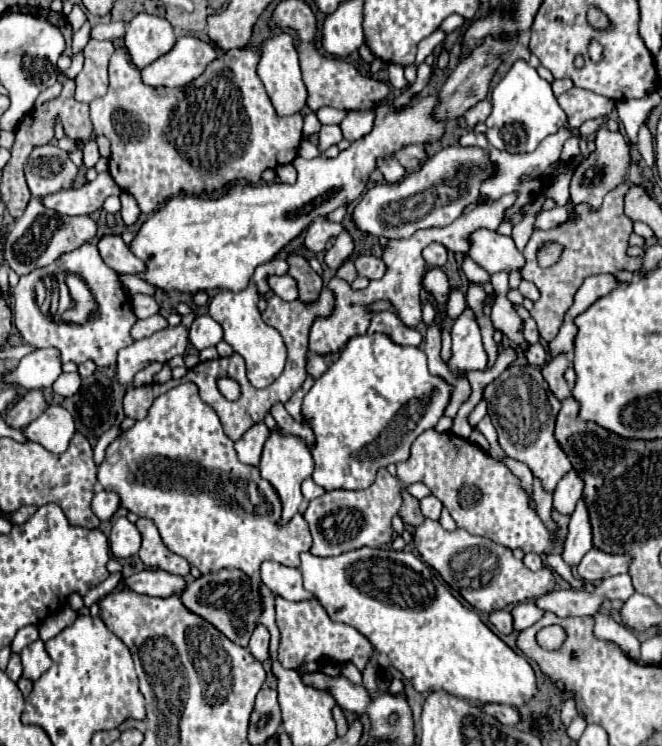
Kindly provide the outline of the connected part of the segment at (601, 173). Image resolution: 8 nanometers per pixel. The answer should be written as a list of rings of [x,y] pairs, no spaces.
[[[599,129],[597,131],[597,137],[595,137],[595,143],[597,143],[597,149],[577,165],[577,169],[573,171],[573,177],[571,177],[571,201],[575,205],[579,203],[587,203],[591,209],[597,209],[601,207],[601,201],[603,197],[613,191],[617,185],[623,183],[625,179],[625,173],[629,169],[629,147],[627,147],[627,139],[625,135],[621,135],[619,131],[613,133],[609,129]]]

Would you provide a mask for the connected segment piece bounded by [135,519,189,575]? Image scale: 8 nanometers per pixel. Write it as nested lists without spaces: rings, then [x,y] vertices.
[[[139,519],[135,525],[143,537],[139,557],[145,563],[145,567],[163,569],[163,571],[175,573],[175,575],[189,573],[189,563],[183,557],[169,551],[169,547],[163,543],[163,539],[161,539],[161,535],[151,519]]]

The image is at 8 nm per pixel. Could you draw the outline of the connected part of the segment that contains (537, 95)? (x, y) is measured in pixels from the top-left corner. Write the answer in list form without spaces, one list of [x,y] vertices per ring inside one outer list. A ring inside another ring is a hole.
[[[517,61],[509,69],[509,73],[499,81],[499,85],[491,93],[491,103],[493,103],[493,111],[485,121],[485,125],[487,125],[485,135],[487,135],[487,141],[499,151],[529,153],[547,135],[557,133],[567,123],[567,115],[559,107],[559,103],[557,103],[557,99],[555,99],[555,95],[551,91],[551,85],[545,79],[541,79],[537,75],[537,71],[533,67],[529,67],[525,61]],[[509,127],[513,129],[515,137],[519,133],[519,145],[515,145],[515,147],[507,143]]]

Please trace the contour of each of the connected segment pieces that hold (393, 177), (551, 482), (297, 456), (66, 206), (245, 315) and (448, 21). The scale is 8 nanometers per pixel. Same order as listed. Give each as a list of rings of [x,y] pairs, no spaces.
[[[381,159],[381,163],[377,163],[377,167],[389,183],[399,183],[407,175],[405,167],[401,163],[397,163],[397,159]]]
[[[511,365],[493,383],[487,385],[485,401],[487,413],[507,457],[525,463],[531,469],[531,473],[541,481],[543,489],[547,493],[553,493],[563,475],[571,471],[571,463],[553,439],[553,423],[561,403],[549,391],[549,385],[543,379],[541,369],[533,365]]]
[[[271,433],[269,441],[263,447],[263,457],[261,457],[261,463],[259,463],[259,471],[261,471],[261,477],[267,479],[273,485],[275,493],[281,499],[283,511],[281,511],[281,517],[279,517],[279,525],[289,523],[291,517],[299,511],[299,507],[303,503],[301,483],[307,477],[311,477],[311,473],[313,473],[313,457],[309,453],[307,443],[303,439],[299,439],[299,437],[295,437],[295,435],[281,437],[277,433]]]
[[[99,173],[97,179],[91,183],[47,195],[43,203],[45,207],[61,215],[91,215],[93,211],[101,209],[103,201],[109,195],[119,195],[119,193],[121,189],[117,187],[117,183],[113,183],[113,177],[109,173]]]
[[[249,281],[249,285],[239,293],[219,291],[211,299],[207,313],[217,323],[221,323],[221,327],[225,331],[225,341],[233,347],[235,353],[239,353],[245,359],[247,379],[251,381],[251,385],[253,387],[269,387],[281,375],[287,355],[285,355],[285,343],[283,343],[279,331],[261,321],[261,315],[257,311],[257,301],[259,301],[257,285],[253,281]]]
[[[453,14],[447,17],[442,24],[440,25],[439,29],[443,30],[447,34],[454,31],[458,27],[461,27],[464,24],[464,18],[460,15]]]

